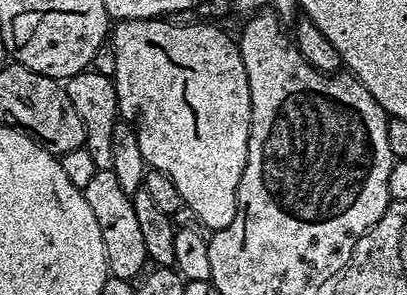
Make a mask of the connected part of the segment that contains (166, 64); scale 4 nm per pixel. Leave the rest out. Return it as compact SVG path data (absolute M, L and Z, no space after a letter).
M164 17L154 19L125 19L117 22L110 31L110 42L114 49L114 57L118 60L118 69L114 76L116 84L116 100L120 106L119 118L129 124L134 134L138 137L138 149L142 149L142 157L145 164L151 170L166 173L170 181L174 181L178 193L182 193L182 201L185 207L194 209L197 217L208 226L209 232L215 233L226 229L230 221L234 221L236 212L236 194L238 193L238 181L242 177L242 169L246 169L246 157L248 156L248 142L250 141L250 125L252 124L252 102L250 101L250 85L246 81L246 65L242 65L240 48L237 40L232 39L220 28L211 22L177 23Z

